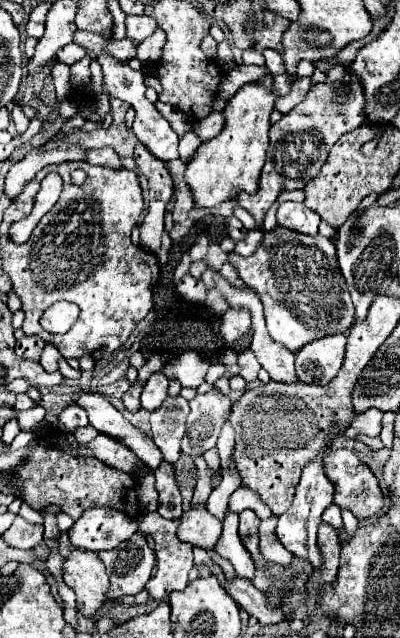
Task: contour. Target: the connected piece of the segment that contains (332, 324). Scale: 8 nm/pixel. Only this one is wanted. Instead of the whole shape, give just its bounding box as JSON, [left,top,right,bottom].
[227,226,355,352]

